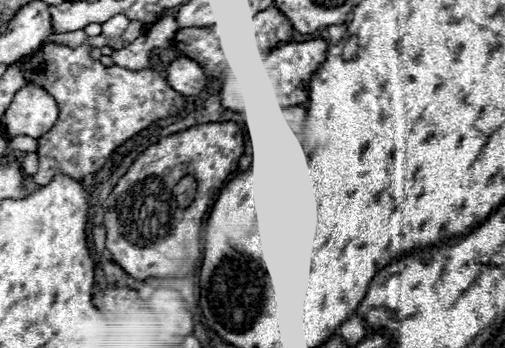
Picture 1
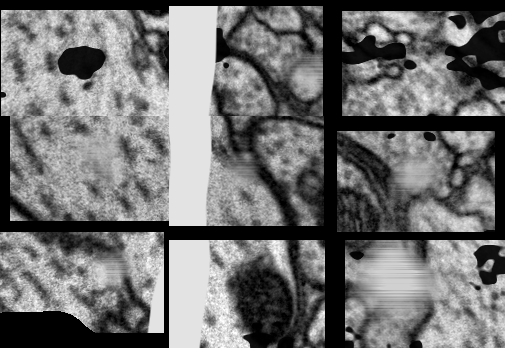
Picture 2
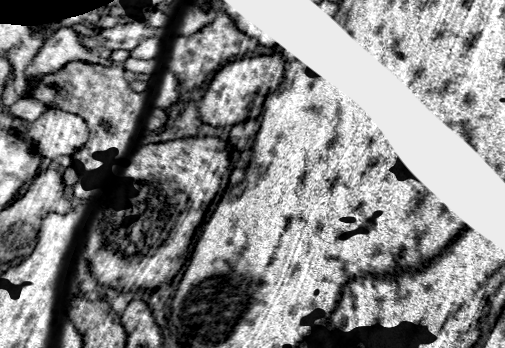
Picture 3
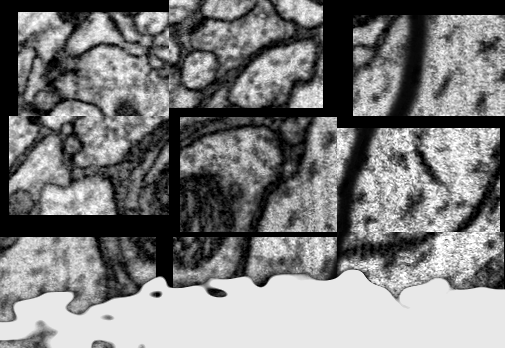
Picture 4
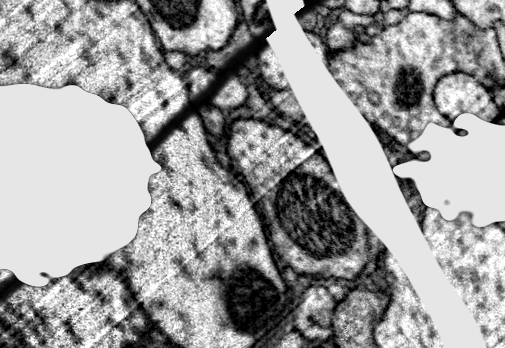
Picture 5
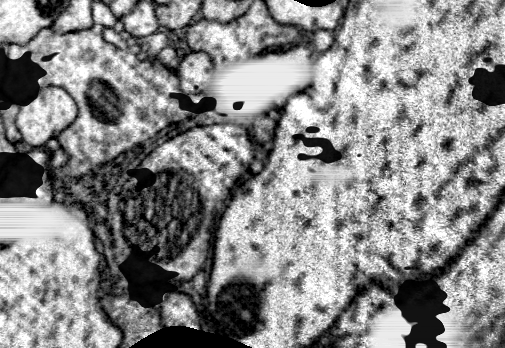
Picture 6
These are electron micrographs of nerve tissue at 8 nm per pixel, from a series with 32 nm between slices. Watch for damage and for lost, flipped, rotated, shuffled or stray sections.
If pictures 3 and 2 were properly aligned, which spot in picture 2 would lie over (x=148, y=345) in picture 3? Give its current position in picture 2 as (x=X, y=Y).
(x=319, y=342)

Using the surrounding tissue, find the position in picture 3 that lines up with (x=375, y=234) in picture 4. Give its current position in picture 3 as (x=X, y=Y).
(x=378, y=266)

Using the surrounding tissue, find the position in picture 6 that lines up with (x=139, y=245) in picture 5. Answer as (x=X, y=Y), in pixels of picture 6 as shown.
(x=346, y=257)

